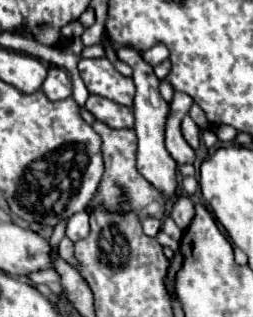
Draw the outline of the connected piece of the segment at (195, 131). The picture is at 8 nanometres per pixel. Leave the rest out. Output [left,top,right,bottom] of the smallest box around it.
[181,114,201,148]

